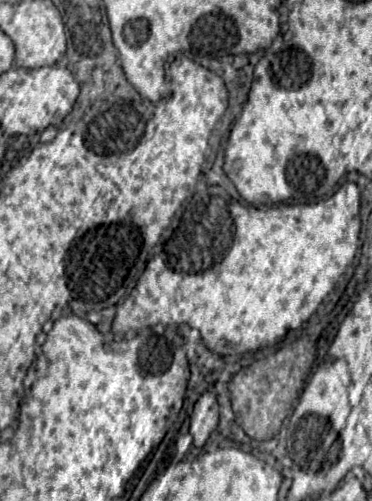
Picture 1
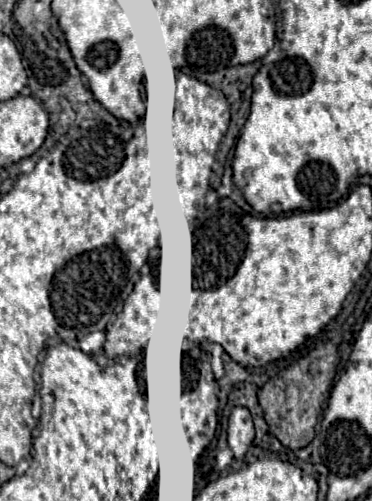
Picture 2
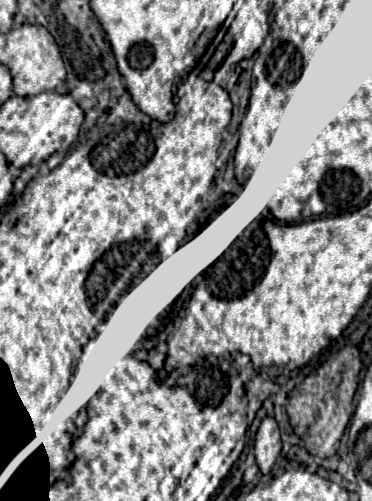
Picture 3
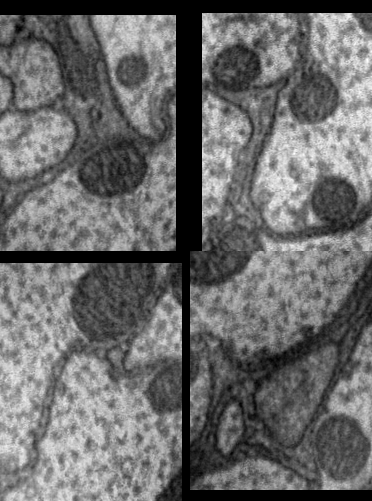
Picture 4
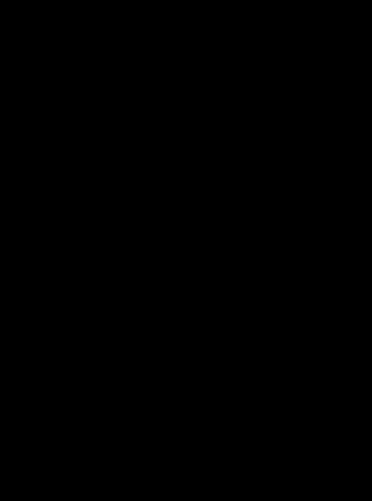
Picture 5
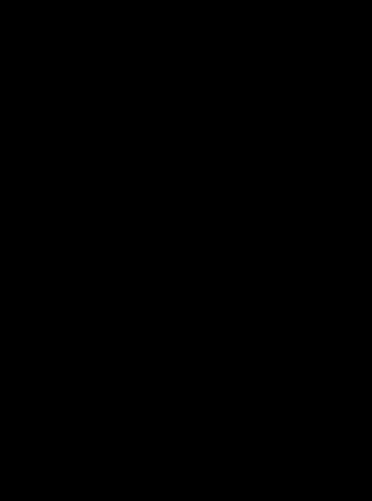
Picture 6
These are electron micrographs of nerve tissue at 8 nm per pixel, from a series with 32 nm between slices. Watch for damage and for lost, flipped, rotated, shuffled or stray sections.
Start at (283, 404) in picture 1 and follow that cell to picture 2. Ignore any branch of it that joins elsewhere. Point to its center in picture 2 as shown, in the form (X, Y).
(291, 406)

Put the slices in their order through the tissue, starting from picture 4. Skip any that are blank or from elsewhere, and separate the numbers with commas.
4, 3, 1, 2

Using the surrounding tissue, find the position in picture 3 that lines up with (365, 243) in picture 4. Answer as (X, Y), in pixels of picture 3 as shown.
(370, 223)

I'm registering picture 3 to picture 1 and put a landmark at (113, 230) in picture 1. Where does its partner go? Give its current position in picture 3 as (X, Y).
(130, 249)

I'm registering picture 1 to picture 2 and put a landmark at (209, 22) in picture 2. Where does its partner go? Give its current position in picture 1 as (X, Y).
(217, 9)

